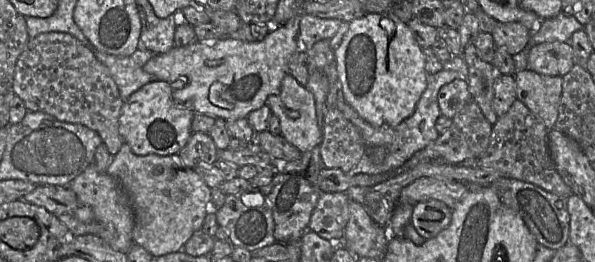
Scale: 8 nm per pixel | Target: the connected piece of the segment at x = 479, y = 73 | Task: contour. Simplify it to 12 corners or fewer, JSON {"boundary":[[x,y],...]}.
{"boundary":[[465,47],[467,82],[472,99],[493,125],[494,83],[498,73],[478,56]]}

